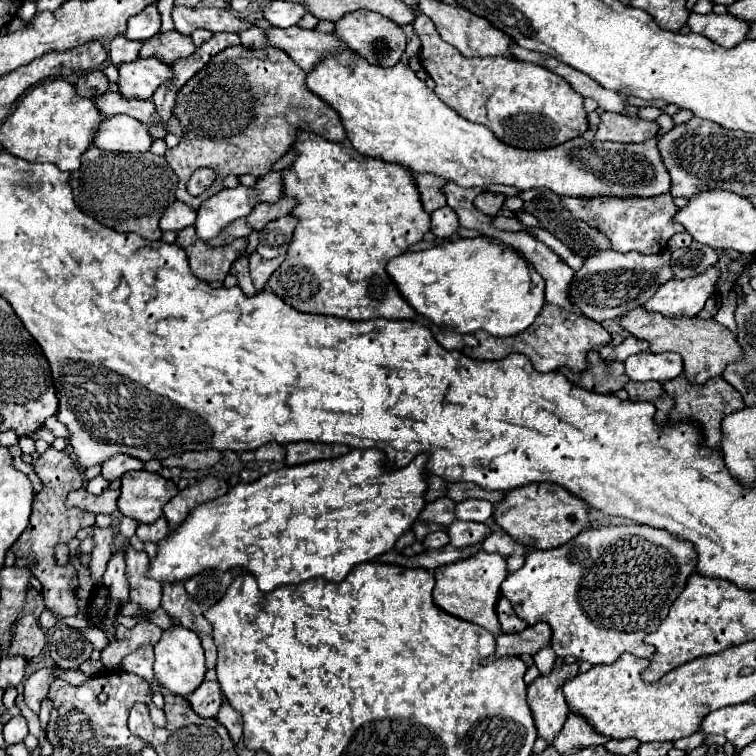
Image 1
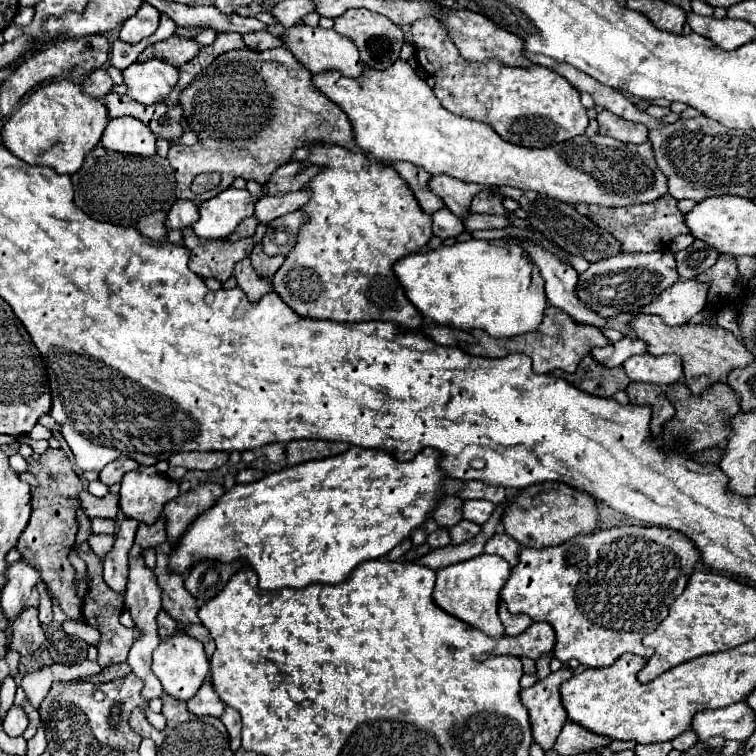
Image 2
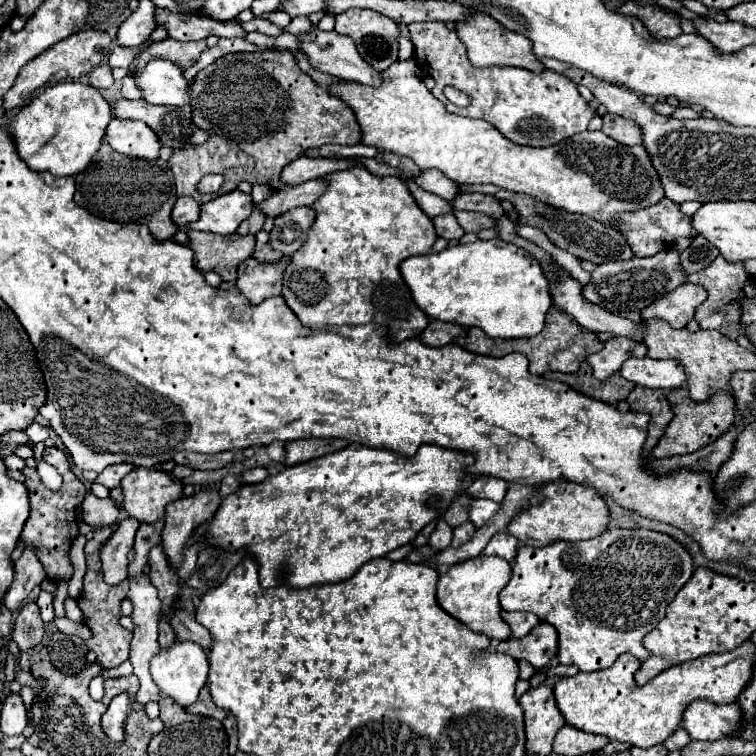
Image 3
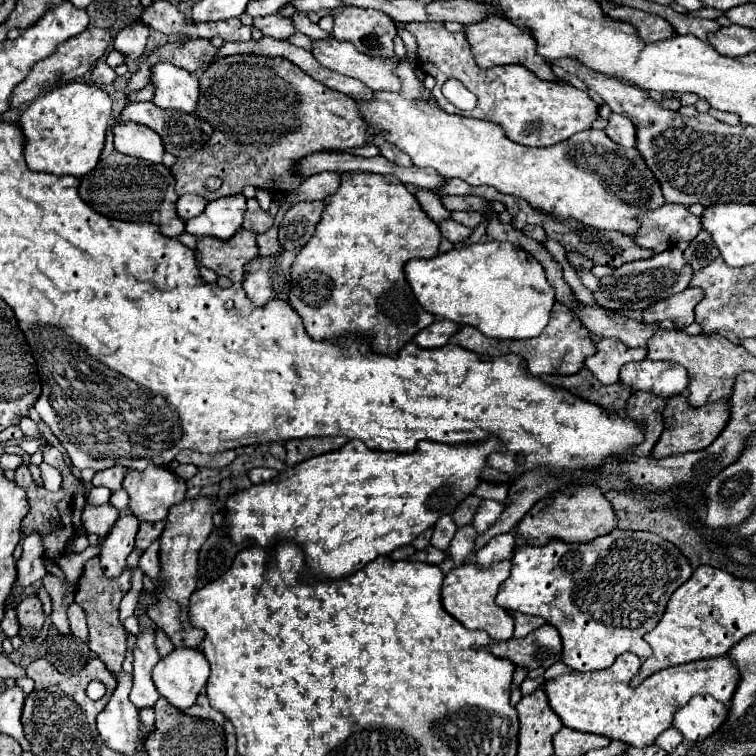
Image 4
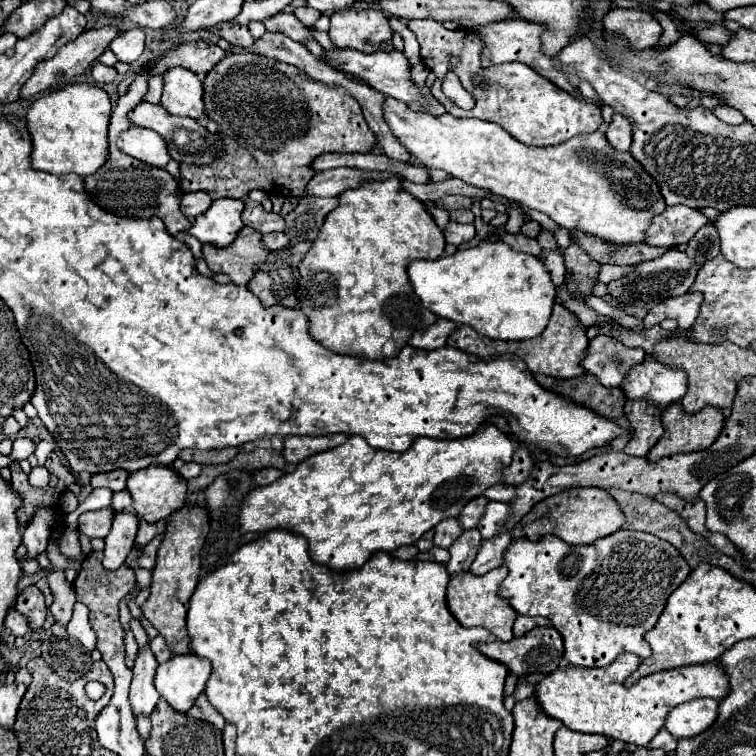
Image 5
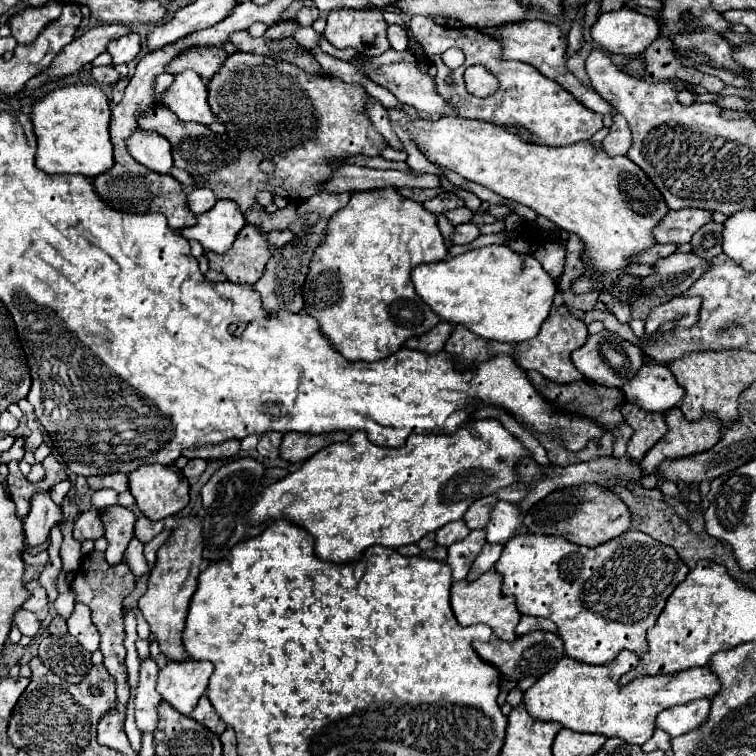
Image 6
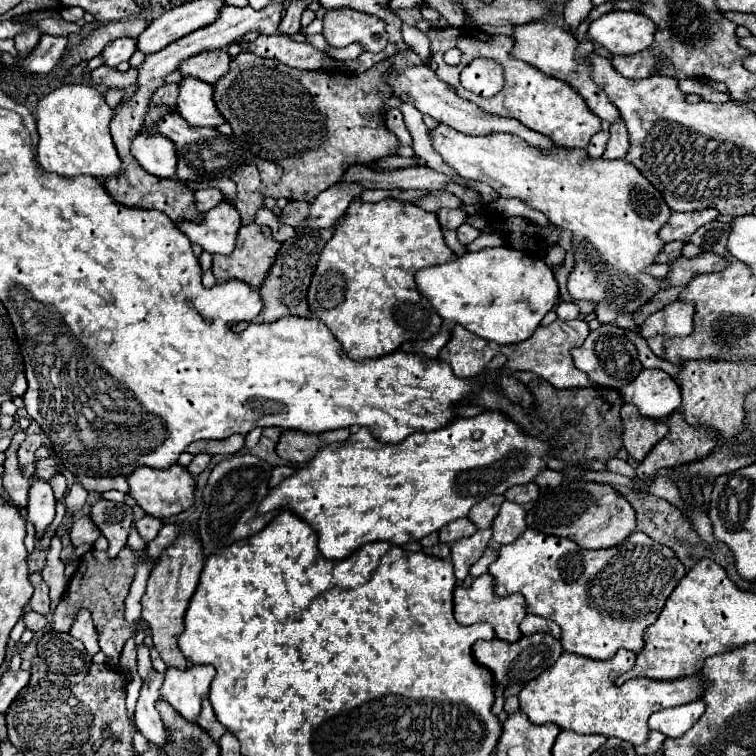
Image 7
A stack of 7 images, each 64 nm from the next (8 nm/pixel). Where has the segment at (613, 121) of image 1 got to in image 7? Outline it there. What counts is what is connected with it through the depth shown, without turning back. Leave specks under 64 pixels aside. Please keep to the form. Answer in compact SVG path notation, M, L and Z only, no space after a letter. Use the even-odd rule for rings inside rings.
M616 120L610 126L610 140L606 144L606 152L604 158L624 158L624 154L628 152L630 142L628 142L628 130L624 120Z

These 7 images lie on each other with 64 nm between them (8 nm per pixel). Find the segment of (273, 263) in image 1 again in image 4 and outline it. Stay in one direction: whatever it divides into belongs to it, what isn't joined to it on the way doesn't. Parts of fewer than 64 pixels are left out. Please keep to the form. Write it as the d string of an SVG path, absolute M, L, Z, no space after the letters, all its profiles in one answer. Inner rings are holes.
M274 226L268 232L258 234L258 250L260 250L260 256L276 256L284 252L284 248L280 248L278 244L278 232Z

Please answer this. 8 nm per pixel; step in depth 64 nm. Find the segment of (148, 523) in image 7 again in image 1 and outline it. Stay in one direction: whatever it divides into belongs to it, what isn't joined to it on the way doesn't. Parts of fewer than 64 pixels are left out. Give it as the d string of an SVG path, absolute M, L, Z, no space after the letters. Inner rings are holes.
M160 516L154 524L138 524L138 530L136 530L136 536L142 542L154 542L154 544L164 540L166 534L168 534L168 522L164 516Z

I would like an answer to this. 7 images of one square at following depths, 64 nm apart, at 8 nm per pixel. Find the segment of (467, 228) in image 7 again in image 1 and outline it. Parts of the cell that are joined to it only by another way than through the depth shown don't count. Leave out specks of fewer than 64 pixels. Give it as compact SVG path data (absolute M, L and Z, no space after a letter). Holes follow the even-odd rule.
M450 206L438 208L438 210L432 212L430 216L432 216L432 228L430 228L430 230L432 230L438 238L450 238L450 236L456 234L456 230L460 228L458 216L456 216L456 212L454 212Z

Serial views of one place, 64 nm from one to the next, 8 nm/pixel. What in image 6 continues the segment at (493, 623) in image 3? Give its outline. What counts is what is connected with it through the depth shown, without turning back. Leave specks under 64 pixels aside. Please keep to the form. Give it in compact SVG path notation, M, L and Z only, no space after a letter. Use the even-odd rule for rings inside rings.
M496 570L486 572L484 576L480 576L474 582L468 582L466 578L460 580L460 582L454 582L452 590L450 590L450 606L454 610L456 620L462 626L486 624L486 626L490 626L494 630L494 634L500 640L512 642L512 640L516 640L514 628L516 628L516 624L518 624L522 614L516 610L516 602L510 596L502 596L500 594L500 584L502 584L502 576Z

